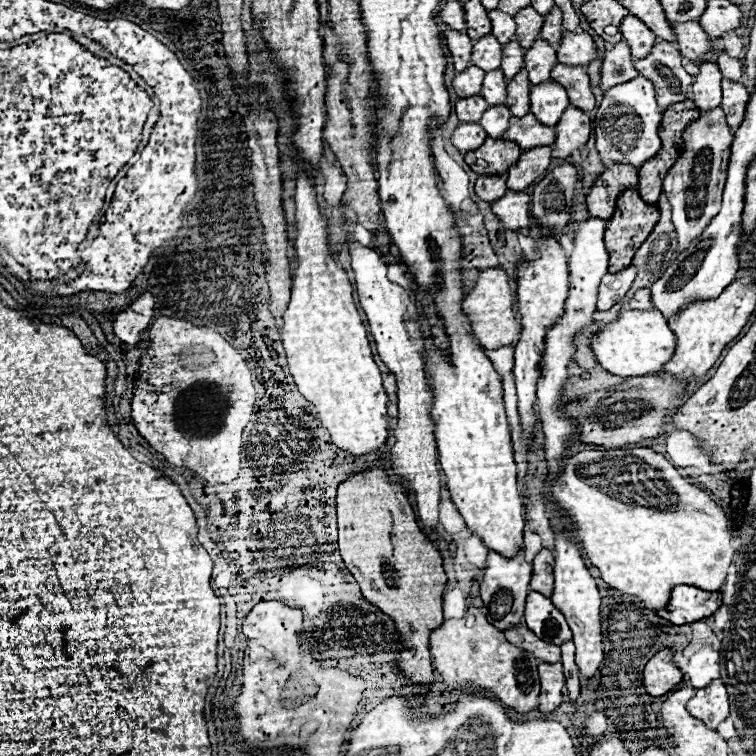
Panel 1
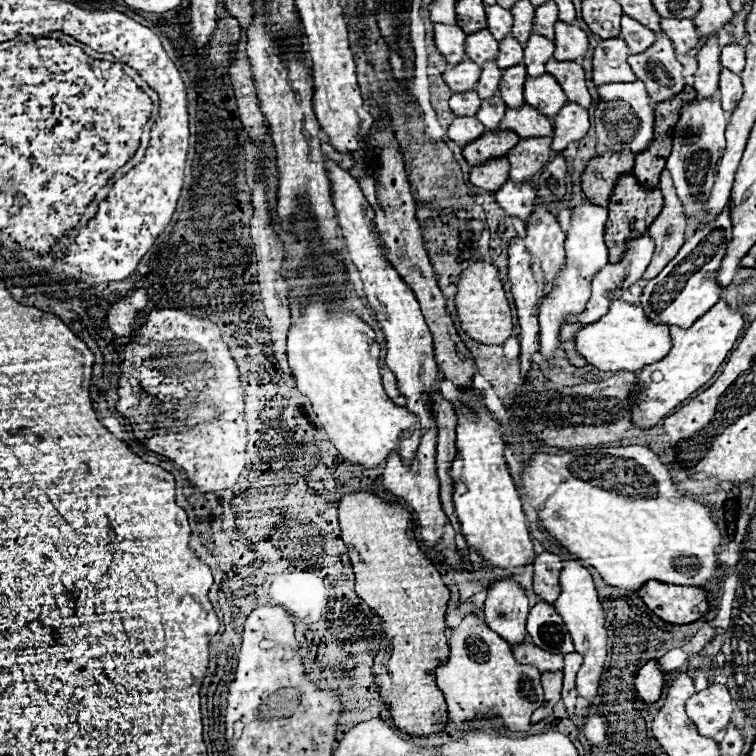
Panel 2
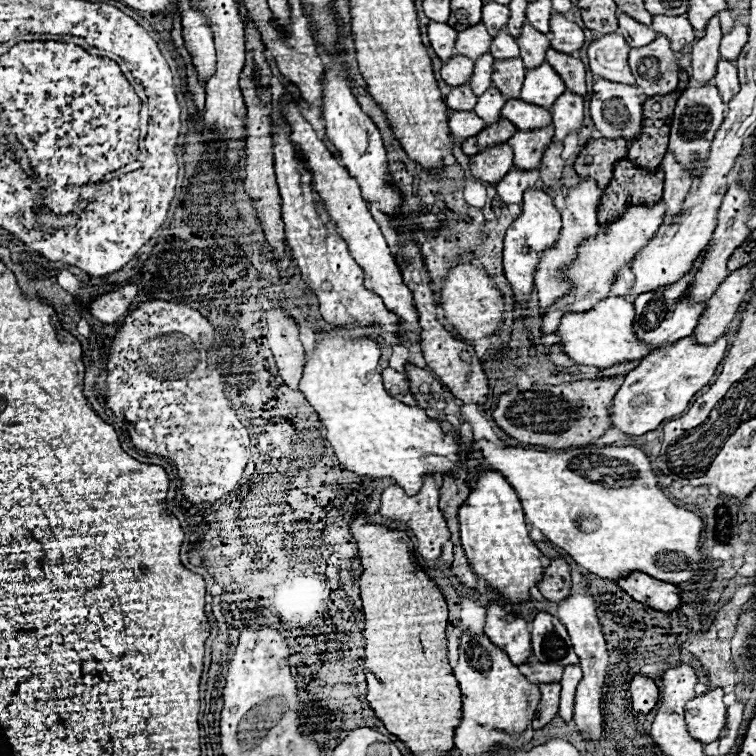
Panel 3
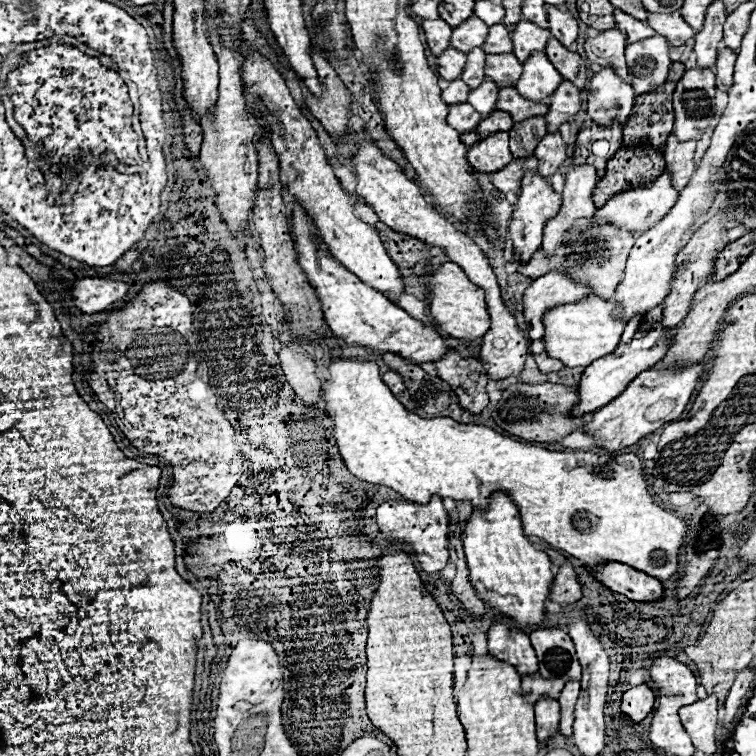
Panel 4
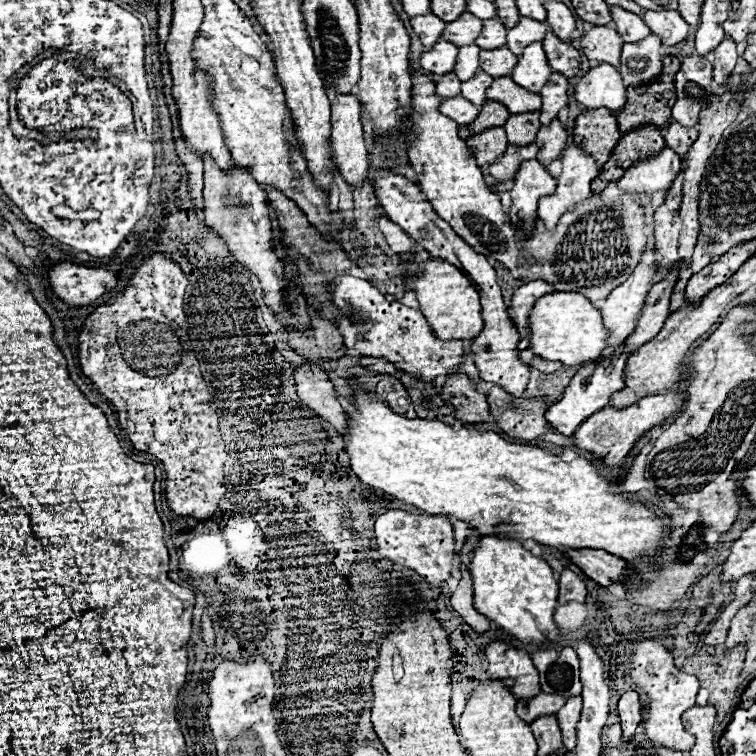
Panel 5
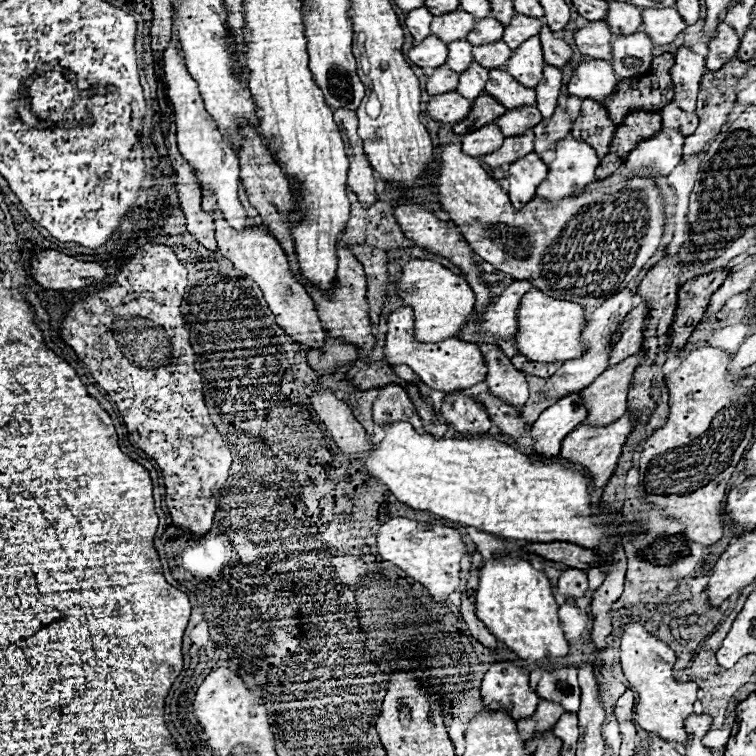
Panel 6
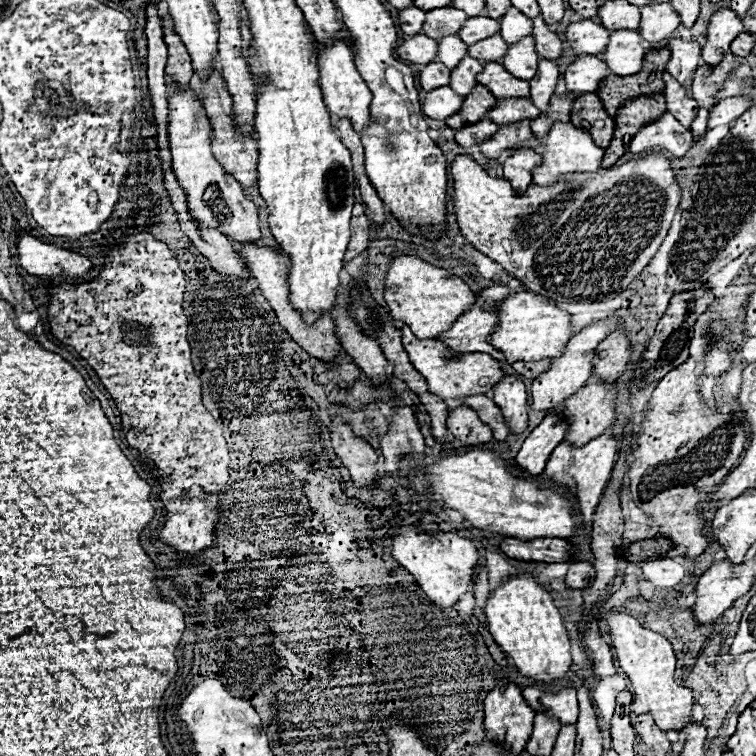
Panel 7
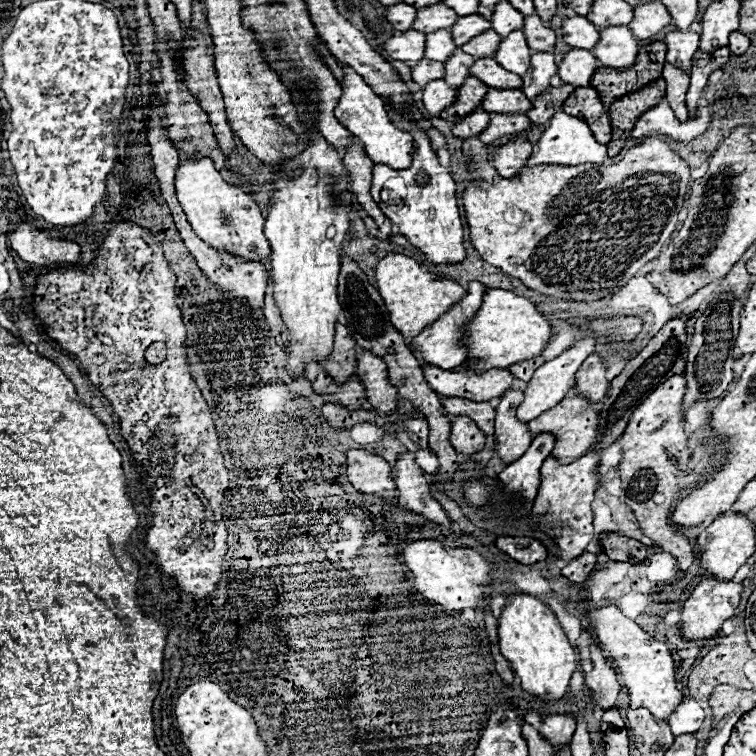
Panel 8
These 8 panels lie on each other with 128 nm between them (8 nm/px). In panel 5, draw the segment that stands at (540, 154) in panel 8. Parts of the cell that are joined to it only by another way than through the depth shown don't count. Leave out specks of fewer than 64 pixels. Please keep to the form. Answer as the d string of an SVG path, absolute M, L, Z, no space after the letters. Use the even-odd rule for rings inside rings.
M566 146L560 152L560 162L562 162L562 172L558 176L558 184L554 194L540 198L538 204L538 216L546 222L548 230L554 230L558 218L574 208L578 202L586 200L592 190L590 182L600 174L600 168L584 148Z

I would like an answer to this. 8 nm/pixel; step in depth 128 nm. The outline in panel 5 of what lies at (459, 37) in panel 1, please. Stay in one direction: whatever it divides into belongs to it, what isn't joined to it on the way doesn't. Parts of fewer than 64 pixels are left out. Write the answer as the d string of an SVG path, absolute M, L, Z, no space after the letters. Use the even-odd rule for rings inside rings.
M432 14L412 16L410 18L410 26L412 26L414 34L422 40L424 46L436 44L436 40L440 38L440 34L444 30L444 22L438 16L432 16Z

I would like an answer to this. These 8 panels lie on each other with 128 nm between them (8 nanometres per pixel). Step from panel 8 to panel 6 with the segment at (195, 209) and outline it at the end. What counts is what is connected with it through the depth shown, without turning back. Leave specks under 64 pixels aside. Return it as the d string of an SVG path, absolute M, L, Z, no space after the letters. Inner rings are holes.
M178 42L168 46L164 52L164 74L166 74L166 82L168 82L166 96L174 108L176 146L178 146L182 158L194 168L200 188L212 190L216 194L216 206L222 212L224 220L228 220L228 224L236 230L248 228L248 214L246 214L242 202L238 200L238 172L240 172L238 158L236 158L234 150L228 146L228 142L224 140L224 136L220 134L216 122L204 110L204 102L200 98L198 84L186 70Z

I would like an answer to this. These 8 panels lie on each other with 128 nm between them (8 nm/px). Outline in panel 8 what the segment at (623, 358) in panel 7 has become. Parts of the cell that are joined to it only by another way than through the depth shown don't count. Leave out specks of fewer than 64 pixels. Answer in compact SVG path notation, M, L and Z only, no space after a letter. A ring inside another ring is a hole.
M596 352L584 360L580 366L580 372L576 372L576 384L574 384L574 394L588 398L588 402L600 402L606 392L608 392L608 382L606 382L606 364L604 358L600 358Z

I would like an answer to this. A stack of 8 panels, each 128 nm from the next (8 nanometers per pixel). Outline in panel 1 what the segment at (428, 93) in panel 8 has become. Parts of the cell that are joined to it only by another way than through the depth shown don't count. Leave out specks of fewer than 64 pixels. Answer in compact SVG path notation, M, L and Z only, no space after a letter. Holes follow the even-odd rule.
M458 124L458 128L452 134L452 144L462 152L470 152L474 148L478 148L480 144L484 144L486 140L486 132L484 128L480 128L480 124Z

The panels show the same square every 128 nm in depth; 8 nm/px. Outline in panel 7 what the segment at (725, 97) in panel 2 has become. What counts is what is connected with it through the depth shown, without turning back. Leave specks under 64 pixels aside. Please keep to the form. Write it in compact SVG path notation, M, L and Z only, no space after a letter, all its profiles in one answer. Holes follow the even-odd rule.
M730 8L716 10L706 30L706 44L702 48L704 62L716 66L730 52L730 42L742 32L742 28L742 20L736 16L736 12Z

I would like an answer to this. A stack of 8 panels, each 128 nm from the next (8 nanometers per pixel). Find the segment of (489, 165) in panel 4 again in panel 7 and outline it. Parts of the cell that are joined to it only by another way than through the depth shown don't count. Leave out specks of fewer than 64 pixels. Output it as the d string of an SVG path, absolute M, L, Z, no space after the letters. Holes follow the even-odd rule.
M484 118L480 120L480 124L472 124L468 128L460 128L460 132L456 132L456 142L464 148L470 148L470 146L476 146L476 144L482 144L484 140L488 140L494 132L496 132L496 124L492 124L492 120Z

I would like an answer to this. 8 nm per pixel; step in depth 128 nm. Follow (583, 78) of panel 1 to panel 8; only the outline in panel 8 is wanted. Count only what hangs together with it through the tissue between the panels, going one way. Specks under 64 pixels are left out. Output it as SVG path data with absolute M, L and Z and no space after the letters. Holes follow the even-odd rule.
M536 14L524 16L524 28L522 30L524 30L526 42L528 42L528 46L532 50L536 50L536 52L550 52L554 48L554 42L556 42L554 30L546 28Z

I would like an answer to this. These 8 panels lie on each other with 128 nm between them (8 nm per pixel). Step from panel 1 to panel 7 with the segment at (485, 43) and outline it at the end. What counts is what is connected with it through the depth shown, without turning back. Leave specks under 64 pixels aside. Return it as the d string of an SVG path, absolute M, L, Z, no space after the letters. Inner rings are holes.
M436 8L436 12L426 12L428 20L424 20L424 32L430 38L444 38L450 34L456 34L462 24L466 22L466 14L460 12L458 8Z

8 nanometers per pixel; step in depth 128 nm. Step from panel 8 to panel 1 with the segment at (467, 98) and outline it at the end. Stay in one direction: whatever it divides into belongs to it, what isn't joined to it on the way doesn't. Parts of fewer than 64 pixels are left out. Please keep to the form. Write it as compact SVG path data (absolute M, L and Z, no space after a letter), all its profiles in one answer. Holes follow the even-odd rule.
M486 138L484 144L466 154L466 164L478 174L504 174L520 156L518 144L510 140L492 140ZM478 160L486 160L486 166L480 166Z

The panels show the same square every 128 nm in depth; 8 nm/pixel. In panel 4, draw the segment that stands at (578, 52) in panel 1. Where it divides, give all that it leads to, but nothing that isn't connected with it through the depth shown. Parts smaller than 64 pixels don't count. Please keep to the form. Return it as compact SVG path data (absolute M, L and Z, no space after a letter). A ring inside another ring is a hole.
M548 8L548 20L550 20L550 32L556 40L560 40L564 46L570 46L578 36L578 22L576 18L564 10L564 8Z

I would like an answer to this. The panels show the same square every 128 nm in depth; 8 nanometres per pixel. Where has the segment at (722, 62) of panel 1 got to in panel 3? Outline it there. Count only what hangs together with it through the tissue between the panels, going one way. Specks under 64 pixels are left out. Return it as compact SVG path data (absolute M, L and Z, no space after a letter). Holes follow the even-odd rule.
M738 16L734 20L734 26L730 32L724 34L722 38L722 44L720 44L720 54L724 60L730 60L734 62L738 58L738 54L742 52L744 44L746 44L746 38L748 38L748 28L744 26L744 16Z

